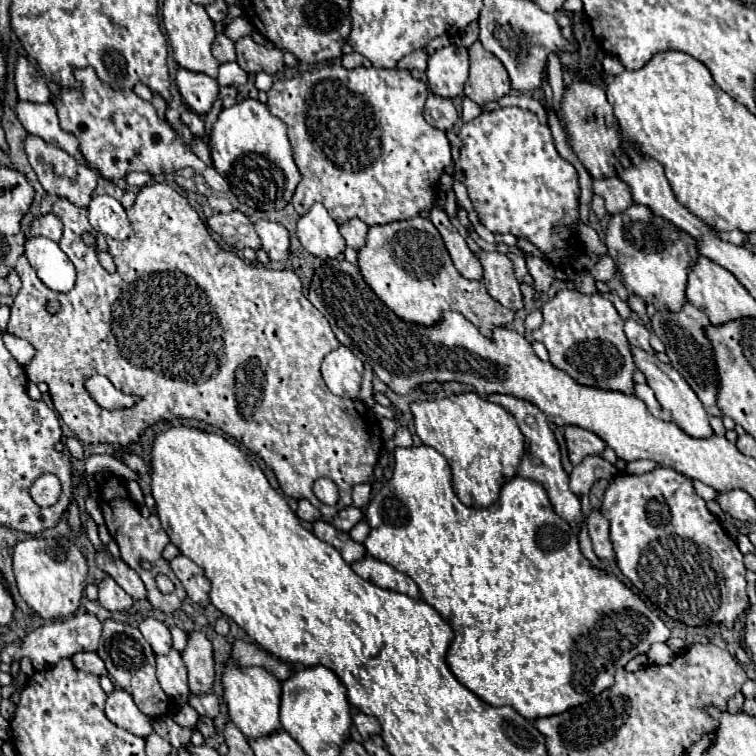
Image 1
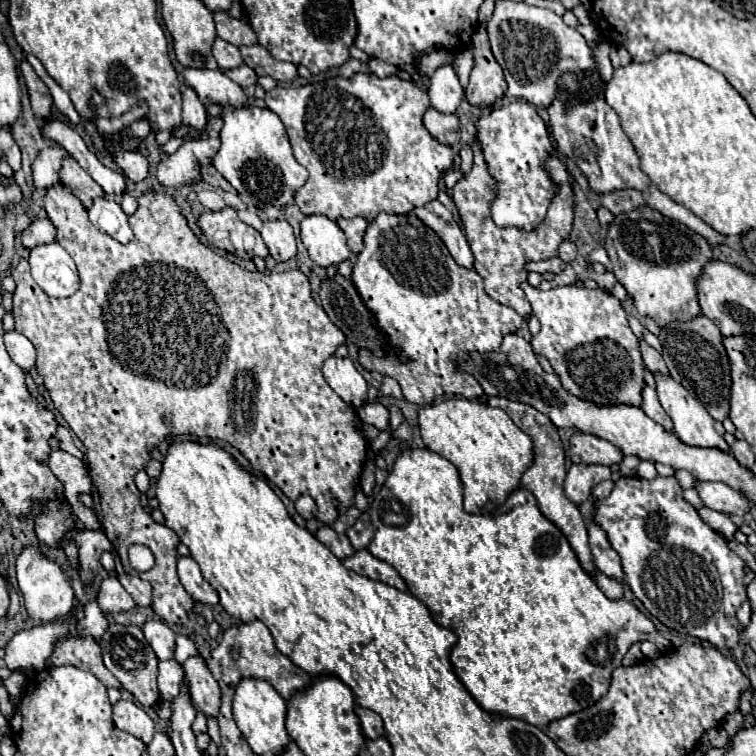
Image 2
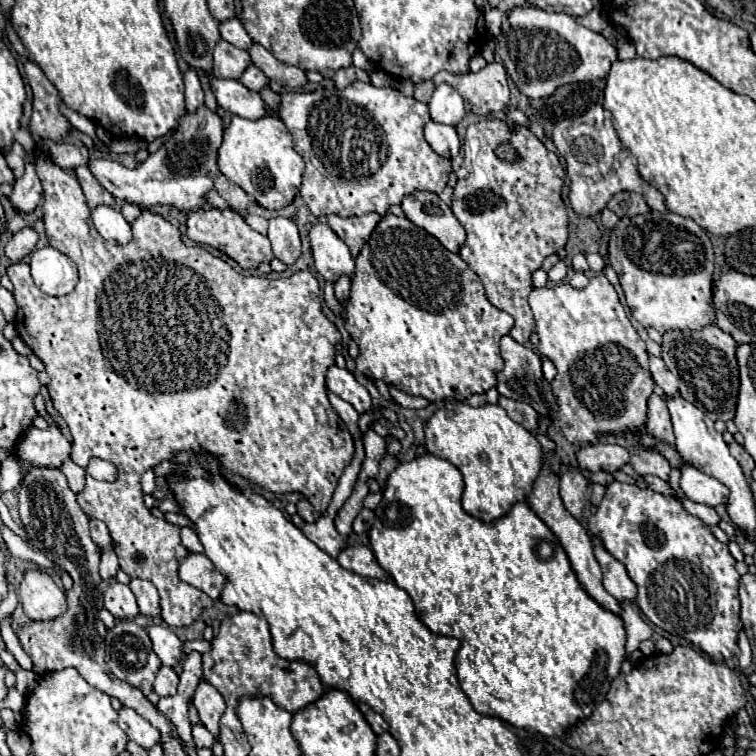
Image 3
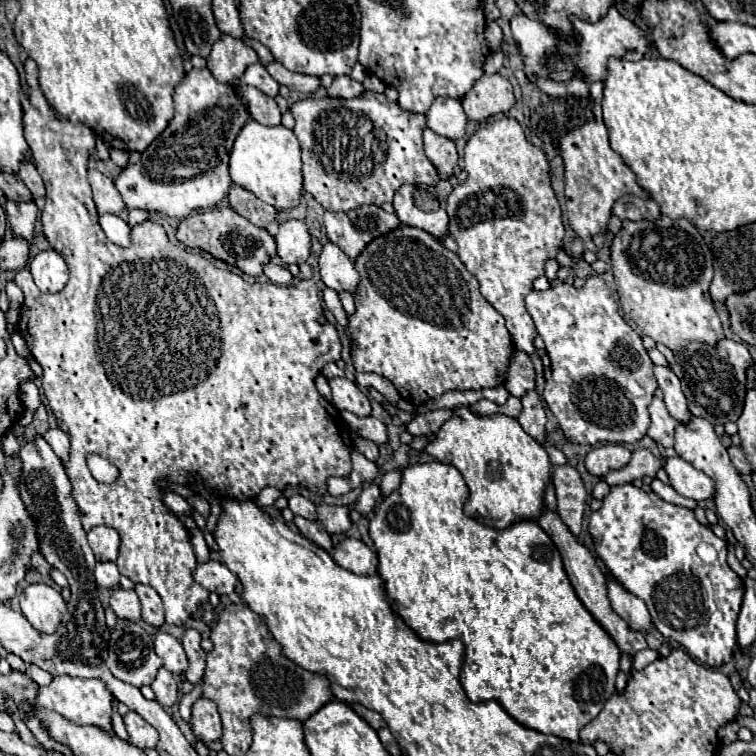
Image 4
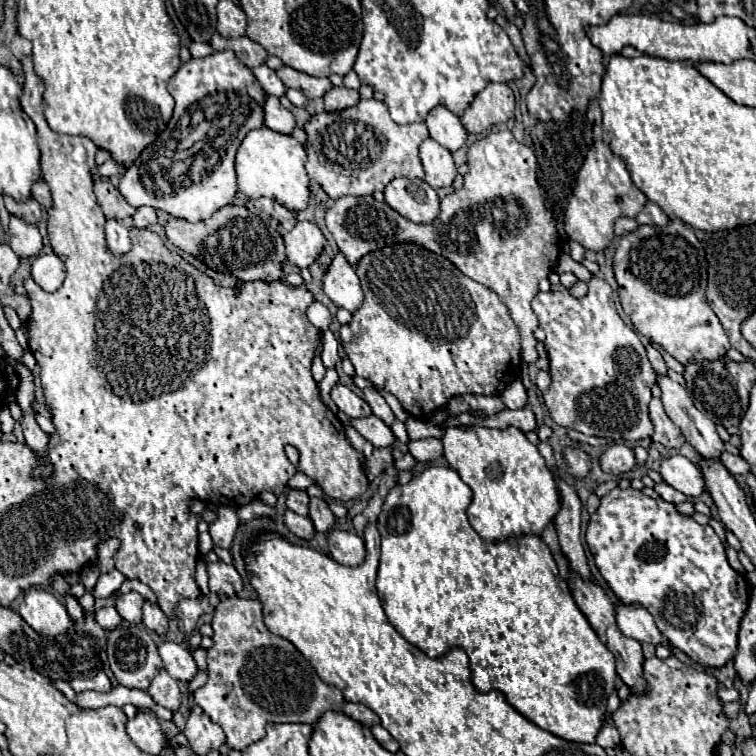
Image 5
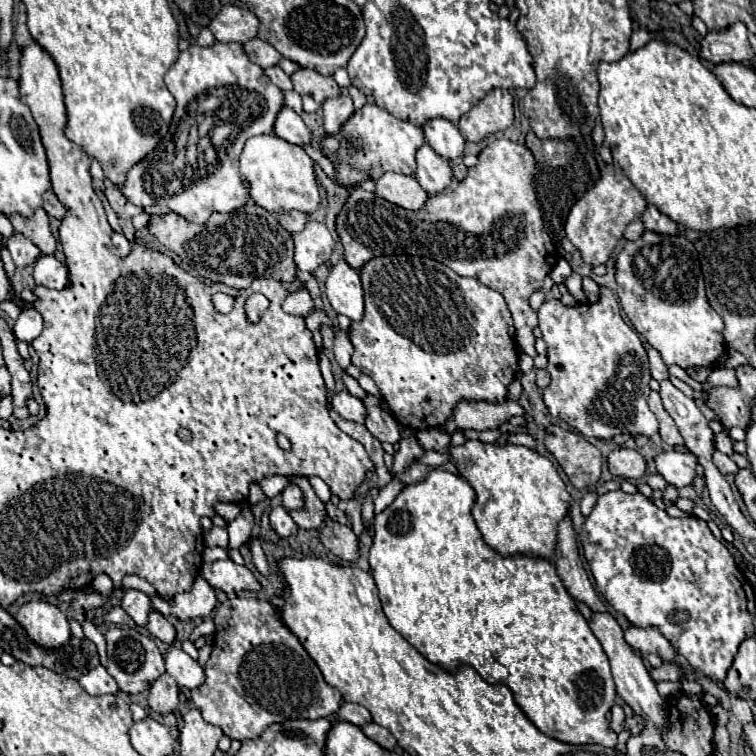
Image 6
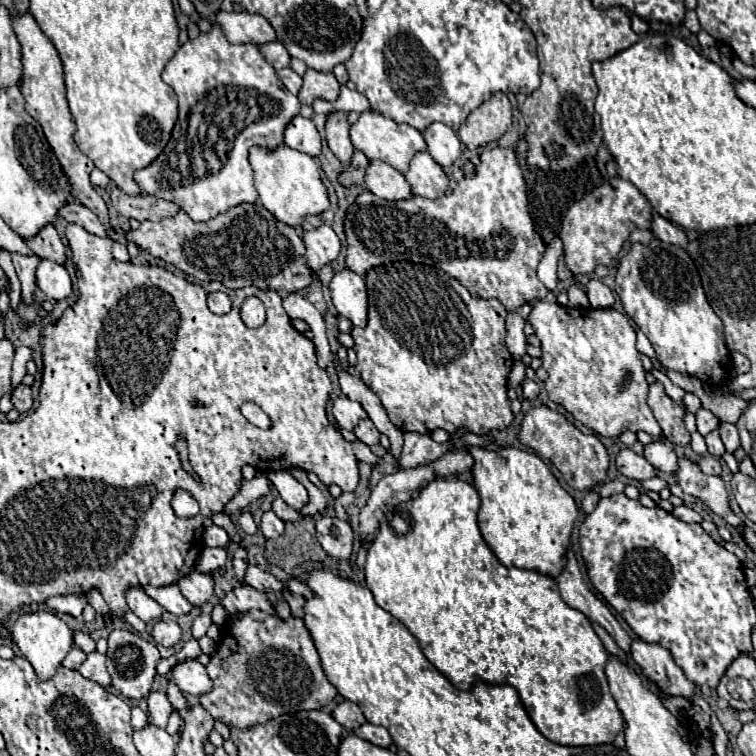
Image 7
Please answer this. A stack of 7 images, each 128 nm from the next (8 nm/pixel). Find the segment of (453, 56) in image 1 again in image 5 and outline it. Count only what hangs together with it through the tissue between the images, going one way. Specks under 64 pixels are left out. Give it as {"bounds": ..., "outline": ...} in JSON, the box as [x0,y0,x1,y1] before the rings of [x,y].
{"bounds":[426,106,468,152],"outline":[[[436,106],[434,110],[430,110],[426,126],[430,130],[430,136],[450,152],[456,152],[460,146],[464,146],[468,136],[466,128],[460,122],[460,116],[456,116],[446,106]]]}

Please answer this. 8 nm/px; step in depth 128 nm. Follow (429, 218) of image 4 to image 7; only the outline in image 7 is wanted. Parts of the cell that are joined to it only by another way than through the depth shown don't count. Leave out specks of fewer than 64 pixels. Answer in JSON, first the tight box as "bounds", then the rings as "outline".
{"bounds":[366,162,412,200],"outline":[[[372,162],[366,170],[366,188],[384,200],[410,200],[412,188],[404,174],[390,164]]]}

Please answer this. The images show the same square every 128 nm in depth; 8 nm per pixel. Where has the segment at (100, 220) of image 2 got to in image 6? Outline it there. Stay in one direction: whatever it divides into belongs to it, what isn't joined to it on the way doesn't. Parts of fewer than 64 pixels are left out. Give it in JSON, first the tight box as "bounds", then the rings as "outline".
{"bounds":[112,232,130,256],"outline":[[[112,232],[112,252],[116,256],[128,256],[130,254],[130,242],[126,240],[126,236],[122,232]]]}

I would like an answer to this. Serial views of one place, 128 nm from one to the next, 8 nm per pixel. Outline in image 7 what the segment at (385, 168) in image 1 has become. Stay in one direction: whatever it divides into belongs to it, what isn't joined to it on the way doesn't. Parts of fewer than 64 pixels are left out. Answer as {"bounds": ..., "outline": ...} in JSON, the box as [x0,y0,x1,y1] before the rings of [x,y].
{"bounds":[350,110,426,174],"outline":[[[366,110],[360,114],[358,122],[352,124],[352,128],[350,128],[350,138],[352,138],[354,148],[364,152],[370,162],[376,162],[376,160],[386,162],[402,174],[408,172],[412,156],[420,150],[426,150],[426,142],[424,142],[422,132],[418,132],[416,128],[412,128],[408,124],[398,124],[392,118],[386,118],[374,110]]]}

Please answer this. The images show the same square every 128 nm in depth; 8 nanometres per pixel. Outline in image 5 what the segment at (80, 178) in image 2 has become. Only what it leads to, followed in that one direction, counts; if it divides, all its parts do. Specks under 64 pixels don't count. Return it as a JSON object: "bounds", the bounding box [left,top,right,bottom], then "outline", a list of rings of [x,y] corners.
{"bounds":[94,180,136,218],"outline":[[[98,180],[94,182],[94,194],[102,206],[102,212],[106,218],[128,218],[132,216],[136,210],[120,196],[118,188],[110,182],[110,180]]]}

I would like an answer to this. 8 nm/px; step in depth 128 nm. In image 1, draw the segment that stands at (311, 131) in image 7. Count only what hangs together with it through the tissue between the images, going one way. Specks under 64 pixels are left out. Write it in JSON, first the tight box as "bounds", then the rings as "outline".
{"bounds":[176,68,220,114],"outline":[[[184,68],[176,72],[176,86],[182,94],[184,104],[196,114],[206,114],[212,108],[214,100],[218,98],[218,90],[220,90],[218,82],[212,80],[210,76],[196,74]]]}

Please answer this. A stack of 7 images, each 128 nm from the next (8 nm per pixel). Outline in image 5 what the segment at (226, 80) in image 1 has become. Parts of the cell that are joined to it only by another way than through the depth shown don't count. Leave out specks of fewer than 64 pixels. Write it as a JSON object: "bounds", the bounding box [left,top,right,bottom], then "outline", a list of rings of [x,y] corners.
{"bounds":[252,64,286,98],"outline":[[[260,64],[260,66],[252,68],[252,74],[254,74],[254,78],[258,80],[258,84],[262,86],[262,90],[264,90],[266,94],[272,94],[272,96],[276,96],[276,98],[284,96],[286,86],[284,86],[282,80],[276,76],[276,72],[270,70],[266,64]]]}

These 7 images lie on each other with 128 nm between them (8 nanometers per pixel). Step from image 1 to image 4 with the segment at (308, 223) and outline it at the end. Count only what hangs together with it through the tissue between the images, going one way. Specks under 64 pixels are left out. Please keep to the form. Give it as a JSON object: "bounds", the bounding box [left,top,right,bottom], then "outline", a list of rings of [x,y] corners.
{"bounds":[320,242,358,292],"outline":[[[326,242],[322,246],[320,276],[322,276],[322,282],[336,292],[340,290],[354,292],[358,284],[358,272],[354,268],[354,262],[334,242]]]}

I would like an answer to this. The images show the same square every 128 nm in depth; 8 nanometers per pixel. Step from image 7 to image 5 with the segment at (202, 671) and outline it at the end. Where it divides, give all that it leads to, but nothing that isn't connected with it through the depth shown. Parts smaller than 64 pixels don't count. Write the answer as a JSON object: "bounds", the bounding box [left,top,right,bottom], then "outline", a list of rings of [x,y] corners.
{"bounds":[158,640,198,682],"outline":[[[166,640],[166,642],[162,642],[158,646],[158,652],[160,652],[162,660],[164,660],[164,670],[172,678],[188,682],[192,676],[196,676],[196,672],[198,672],[196,662],[194,662],[190,650],[186,650],[182,644]]]}

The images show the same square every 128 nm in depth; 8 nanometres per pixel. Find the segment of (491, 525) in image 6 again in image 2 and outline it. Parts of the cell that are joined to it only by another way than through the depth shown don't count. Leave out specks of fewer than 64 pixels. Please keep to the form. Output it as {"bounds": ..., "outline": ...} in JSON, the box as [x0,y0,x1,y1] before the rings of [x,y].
{"bounds":[418,398,532,514],"outline":[[[448,398],[440,404],[418,410],[418,426],[428,450],[450,460],[464,486],[464,510],[470,514],[490,514],[500,508],[508,494],[520,486],[520,476],[532,464],[532,440],[510,416],[480,400]]]}

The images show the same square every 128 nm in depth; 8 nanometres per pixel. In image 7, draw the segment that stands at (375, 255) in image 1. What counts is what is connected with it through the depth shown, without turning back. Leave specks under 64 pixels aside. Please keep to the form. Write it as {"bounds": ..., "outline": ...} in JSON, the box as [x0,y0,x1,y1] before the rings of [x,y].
{"bounds":[352,262,514,434],"outline":[[[396,262],[396,264],[382,264],[372,268],[366,274],[366,288],[368,288],[368,324],[364,328],[352,328],[354,338],[354,352],[358,356],[356,368],[360,370],[360,376],[364,384],[380,398],[382,406],[386,408],[392,424],[400,428],[402,432],[420,432],[430,434],[436,428],[444,428],[446,432],[454,434],[460,428],[466,428],[472,434],[490,434],[494,430],[504,430],[512,424],[514,416],[510,410],[510,398],[506,396],[506,382],[508,372],[512,368],[512,356],[506,348],[506,310],[496,298],[474,298],[464,284],[460,284],[456,278],[448,276],[444,270],[424,264],[412,264],[412,262]]]}

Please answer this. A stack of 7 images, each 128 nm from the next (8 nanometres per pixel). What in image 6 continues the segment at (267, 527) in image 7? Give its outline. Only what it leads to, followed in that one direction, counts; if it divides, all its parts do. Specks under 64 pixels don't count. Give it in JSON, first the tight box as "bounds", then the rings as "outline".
{"bounds":[270,506,298,538],"outline":[[[276,506],[270,514],[270,524],[272,528],[282,536],[282,538],[288,538],[288,536],[294,536],[298,532],[298,524],[292,520],[292,516],[288,514],[288,510],[284,506]]]}

